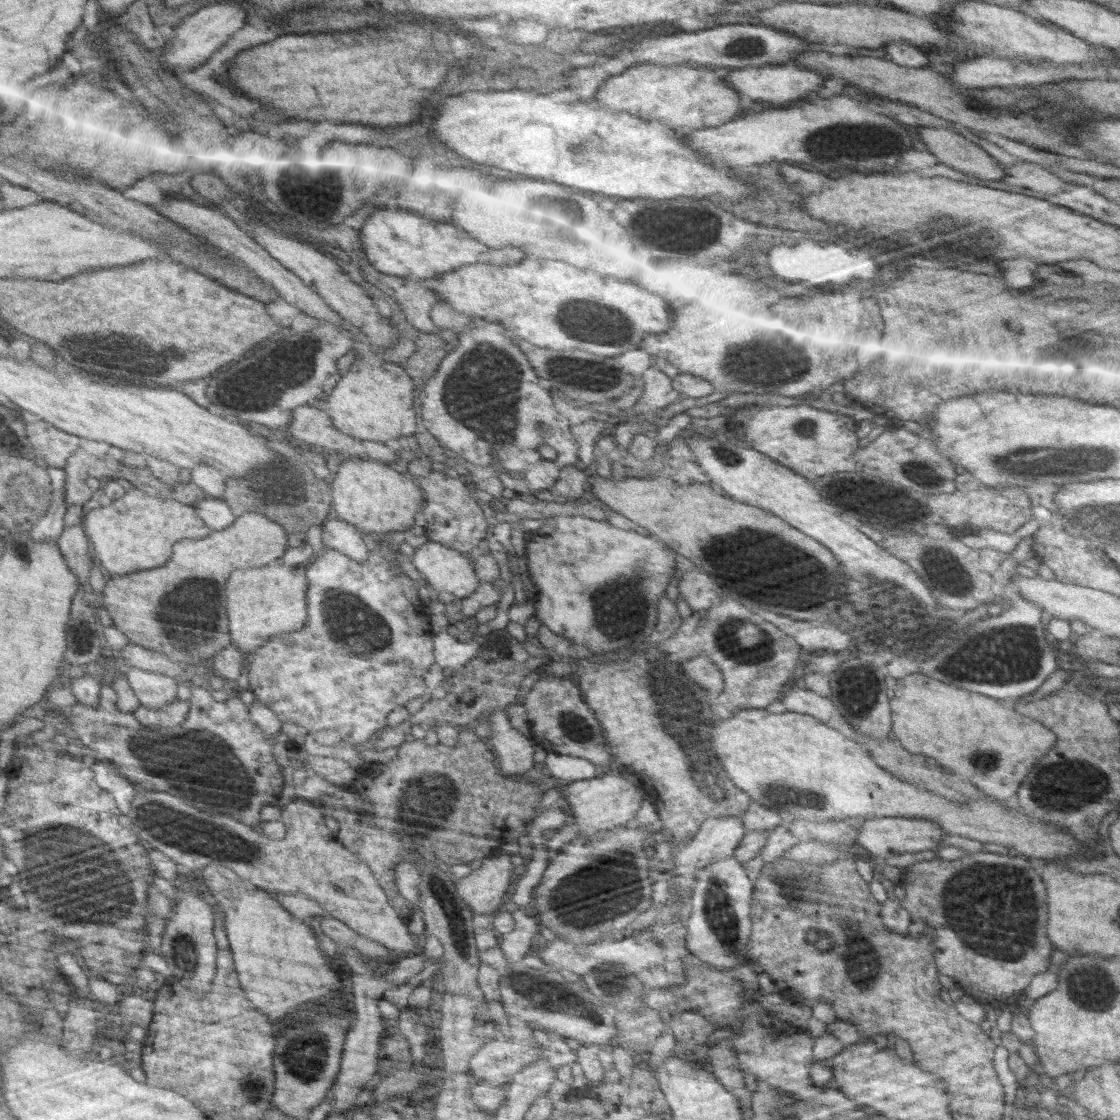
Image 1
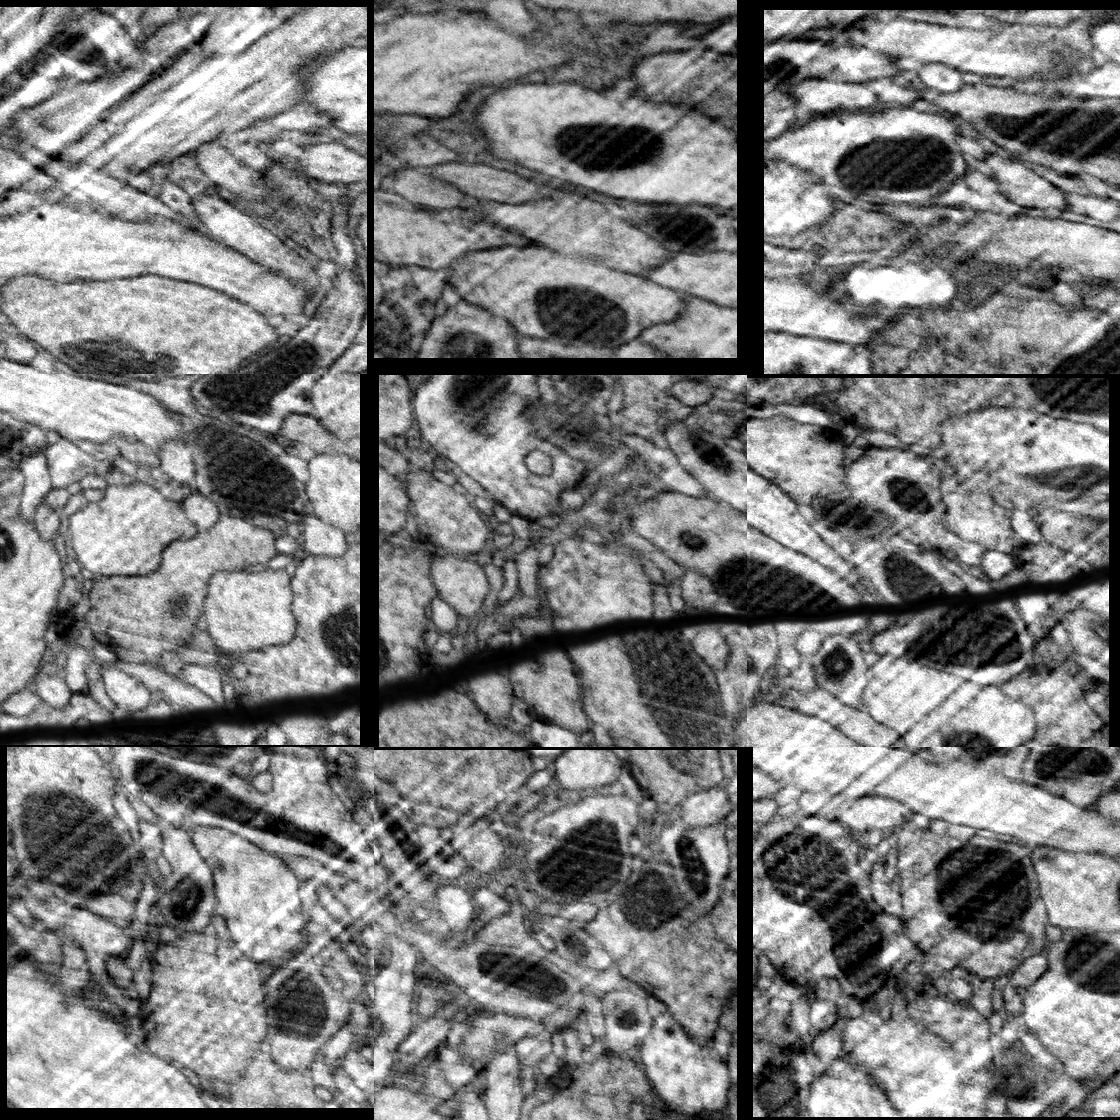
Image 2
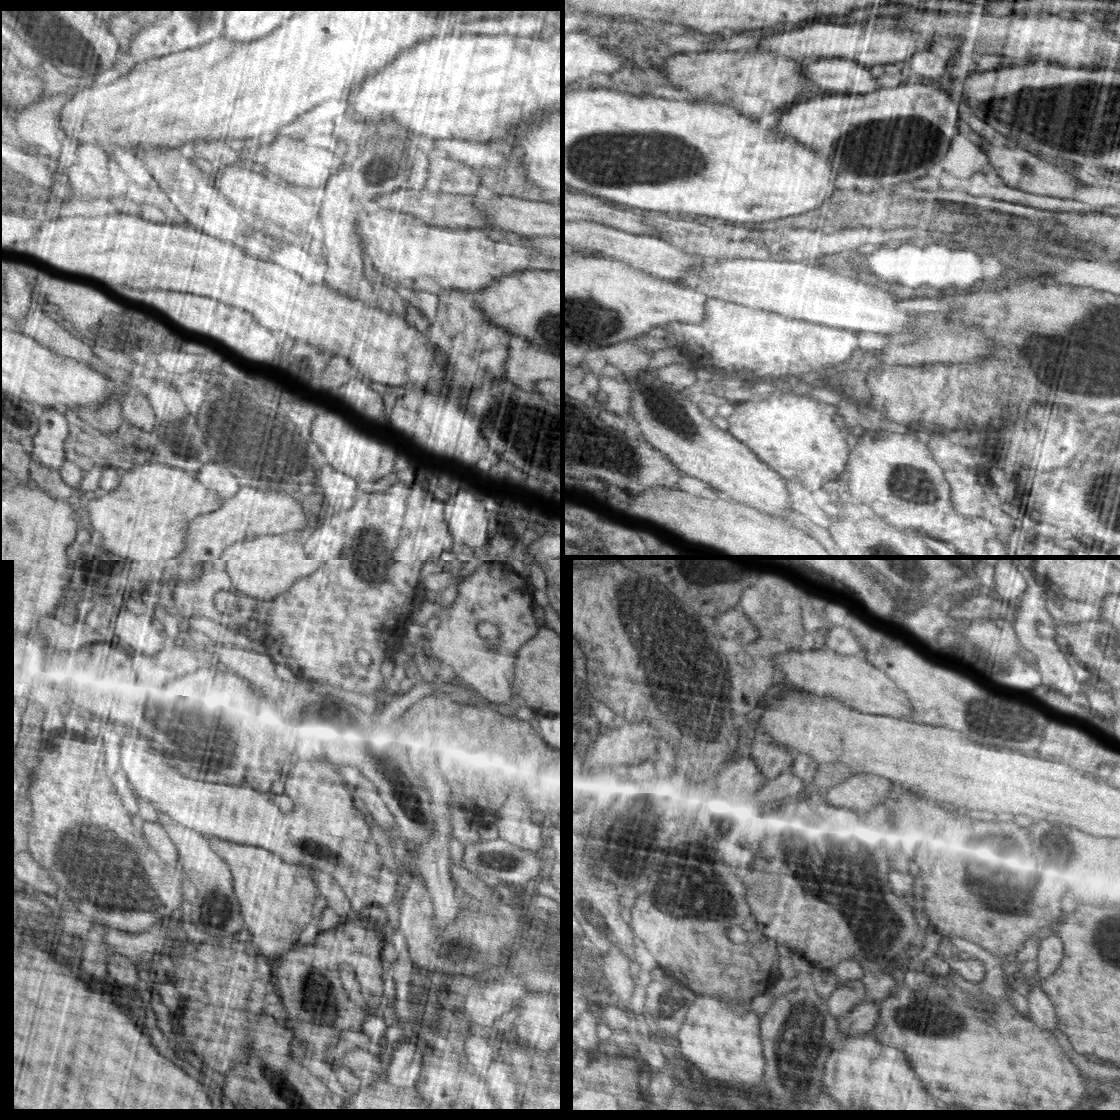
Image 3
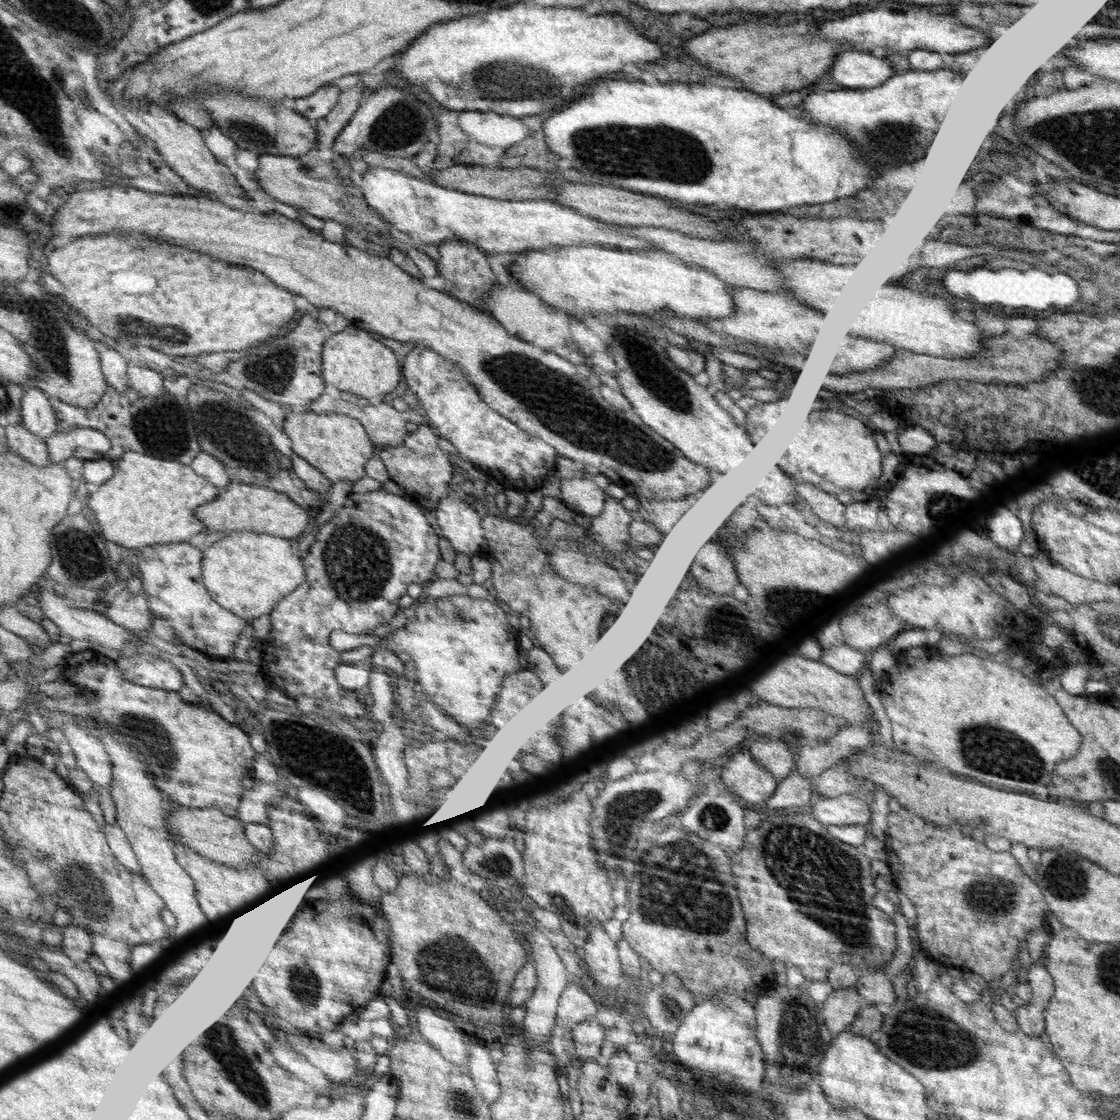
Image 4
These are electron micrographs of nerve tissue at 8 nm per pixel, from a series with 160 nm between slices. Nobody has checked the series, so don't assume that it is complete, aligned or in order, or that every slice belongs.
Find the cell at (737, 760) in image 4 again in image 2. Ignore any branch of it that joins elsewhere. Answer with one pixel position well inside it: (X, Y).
(707, 809)

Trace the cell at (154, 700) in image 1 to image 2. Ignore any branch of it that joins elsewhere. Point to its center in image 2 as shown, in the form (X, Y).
(123, 689)

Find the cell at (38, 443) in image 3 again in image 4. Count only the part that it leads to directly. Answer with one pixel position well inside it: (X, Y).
(37, 416)

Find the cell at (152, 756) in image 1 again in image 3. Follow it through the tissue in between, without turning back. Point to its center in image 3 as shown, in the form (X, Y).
(223, 724)

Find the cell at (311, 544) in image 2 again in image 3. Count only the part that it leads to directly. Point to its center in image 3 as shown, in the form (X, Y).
(342, 492)

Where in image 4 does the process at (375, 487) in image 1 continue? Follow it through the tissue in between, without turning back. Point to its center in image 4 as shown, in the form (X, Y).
(338, 445)

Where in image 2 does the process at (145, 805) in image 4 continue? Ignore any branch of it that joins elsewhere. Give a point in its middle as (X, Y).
(186, 902)

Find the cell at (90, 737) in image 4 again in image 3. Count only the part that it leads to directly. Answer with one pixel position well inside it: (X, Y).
(324, 829)

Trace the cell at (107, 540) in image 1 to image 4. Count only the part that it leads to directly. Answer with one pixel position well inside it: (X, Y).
(149, 502)

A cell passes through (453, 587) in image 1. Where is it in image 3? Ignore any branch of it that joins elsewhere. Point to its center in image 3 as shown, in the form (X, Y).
(468, 520)

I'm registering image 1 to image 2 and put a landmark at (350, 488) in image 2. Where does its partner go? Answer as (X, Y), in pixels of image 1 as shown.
(371, 477)

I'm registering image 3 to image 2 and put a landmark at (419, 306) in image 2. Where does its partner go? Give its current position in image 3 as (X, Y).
(413, 339)

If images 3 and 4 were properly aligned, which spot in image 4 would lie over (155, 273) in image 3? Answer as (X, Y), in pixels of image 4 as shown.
(163, 244)

